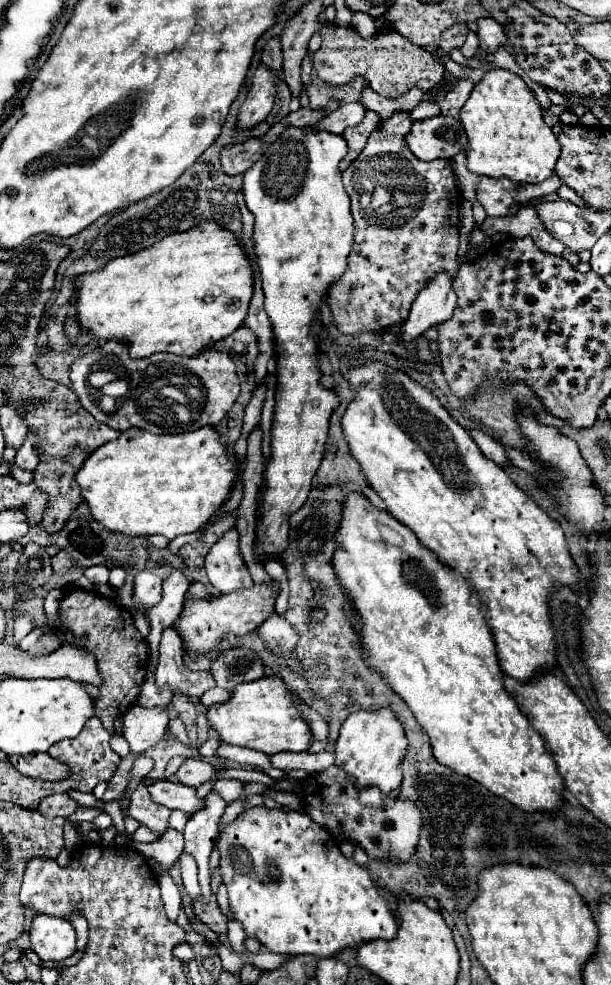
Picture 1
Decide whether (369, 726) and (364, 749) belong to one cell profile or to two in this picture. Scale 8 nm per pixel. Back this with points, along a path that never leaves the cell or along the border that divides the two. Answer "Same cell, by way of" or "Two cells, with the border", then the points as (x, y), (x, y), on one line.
Same cell, by way of (369, 738)

